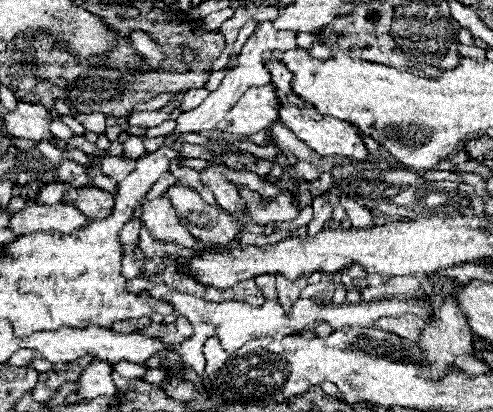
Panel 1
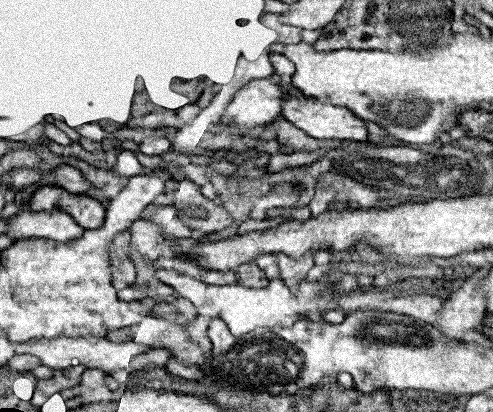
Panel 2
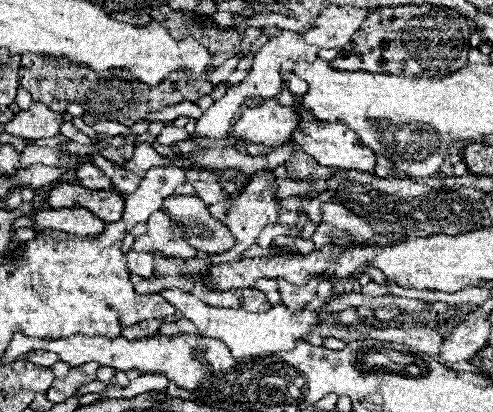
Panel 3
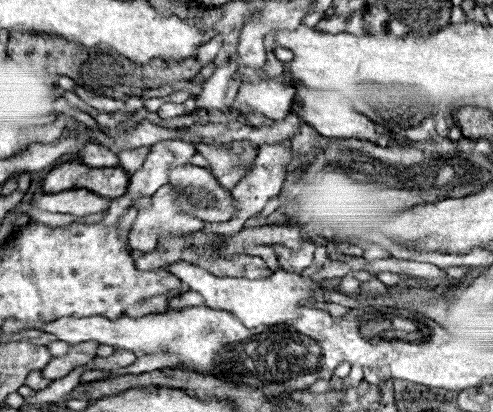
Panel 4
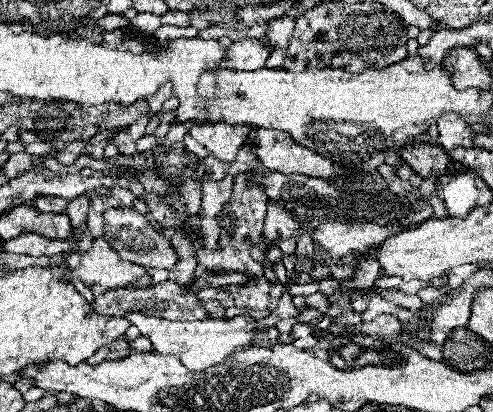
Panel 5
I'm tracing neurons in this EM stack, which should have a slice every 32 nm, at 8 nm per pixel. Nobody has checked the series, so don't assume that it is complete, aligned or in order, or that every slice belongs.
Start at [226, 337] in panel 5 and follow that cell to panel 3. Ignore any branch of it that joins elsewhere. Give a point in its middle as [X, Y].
[247, 334]

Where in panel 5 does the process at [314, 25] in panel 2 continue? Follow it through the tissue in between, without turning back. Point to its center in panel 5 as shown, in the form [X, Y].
[280, 31]

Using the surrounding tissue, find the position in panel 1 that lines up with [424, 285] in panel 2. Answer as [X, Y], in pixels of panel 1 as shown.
[408, 302]

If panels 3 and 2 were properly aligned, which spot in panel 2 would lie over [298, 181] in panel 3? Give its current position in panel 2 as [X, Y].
[291, 154]

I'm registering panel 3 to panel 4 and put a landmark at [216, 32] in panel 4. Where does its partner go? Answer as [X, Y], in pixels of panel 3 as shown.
[231, 54]

